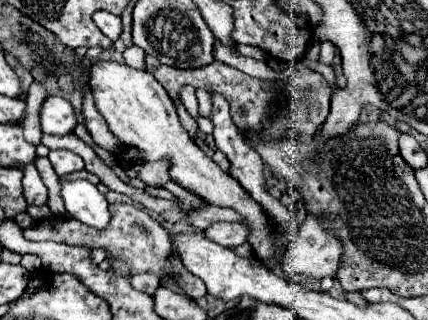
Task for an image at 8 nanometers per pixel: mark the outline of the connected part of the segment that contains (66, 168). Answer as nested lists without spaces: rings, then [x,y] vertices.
[[[50,150],[48,158],[50,158],[54,170],[58,172],[58,176],[70,174],[74,170],[82,170],[84,168],[84,160],[78,154],[70,152],[70,150]]]

